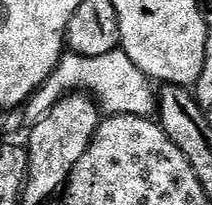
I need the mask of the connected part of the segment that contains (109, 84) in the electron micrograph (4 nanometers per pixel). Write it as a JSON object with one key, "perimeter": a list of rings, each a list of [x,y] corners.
{"perimeter":[[[125,60],[121,64],[113,62],[62,62],[57,69],[39,86],[39,90],[23,105],[26,125],[37,124],[53,109],[65,96],[81,93],[92,96],[105,116],[118,116],[119,114],[135,114],[136,116],[150,117],[157,110],[157,96],[148,88],[147,78],[135,62]]]}

